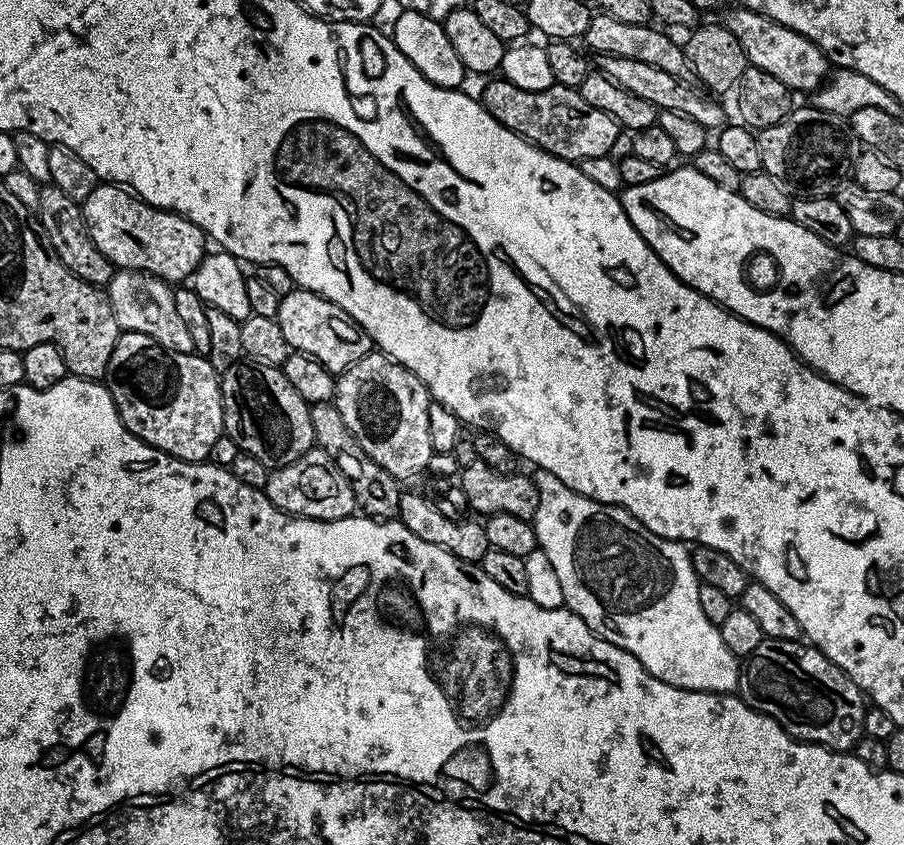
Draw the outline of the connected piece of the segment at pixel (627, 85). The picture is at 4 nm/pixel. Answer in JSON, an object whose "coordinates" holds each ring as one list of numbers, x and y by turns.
{"coordinates":[[602,56,599,57,598,63,599,71,610,77,618,86,622,86,622,90,630,90,630,94,646,98,646,102,650,102,657,110,681,112,686,114,686,118,694,118,694,122,702,122,702,126,709,130,719,130,726,123,724,108,716,101,719,99,701,90,695,83,674,78,674,74,666,74,666,70,658,70,646,62,637,62,634,58]]}

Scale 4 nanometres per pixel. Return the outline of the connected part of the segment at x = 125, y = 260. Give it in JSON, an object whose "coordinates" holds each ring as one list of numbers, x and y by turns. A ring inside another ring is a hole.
{"coordinates":[[100,182,82,202,84,221,94,246,117,269,132,268,135,272,149,272,159,280,176,286,187,281,206,255,206,237,194,222,176,212,147,204,127,187]]}

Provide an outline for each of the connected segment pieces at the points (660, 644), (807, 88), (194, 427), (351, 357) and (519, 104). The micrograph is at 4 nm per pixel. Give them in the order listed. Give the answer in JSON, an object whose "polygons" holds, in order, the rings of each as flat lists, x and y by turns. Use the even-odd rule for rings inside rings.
{"polygons":[[[537,471,534,479,538,486,536,542,558,573,567,608,578,614,593,634,634,654,654,678,691,692,735,693,740,686,742,664,734,653,726,650,719,627,702,614,698,603,701,582,694,574,689,549,679,540,667,540,646,530,617,504,603,504,570,490,554,474]],[[737,6,726,19,726,26,732,31,734,38,738,38,749,65,758,70,766,70,766,74,774,74,774,78,778,78,778,82,785,84,793,93,815,93,829,79,830,65,824,51,814,41,776,23,763,12]],[[121,331,118,342,114,346,114,354,110,354,110,362,106,366,102,380,109,394,111,394,112,400,116,404,116,409,124,425,126,425,138,439,146,441,146,443,150,446,154,446,159,452,164,452,166,455,173,456,179,460,204,462,211,457,214,442,218,442,218,438,224,435,224,407,222,406,222,398,220,397,220,376,214,370,214,366,208,360,207,356,198,356,195,352,175,352,166,346,162,346,158,342,154,342,154,338,150,338,146,334]],[[297,287,290,294,280,297,276,321,278,326,282,326,282,334,291,351,322,362,322,366,333,374,345,372,374,348,372,339,363,328,355,324,338,305,316,292,309,292,307,288]],[[492,79,496,80,490,81,485,86,484,96,482,95,482,103,486,111,499,124,506,126,511,132,518,134,523,140,527,140,529,144,536,145,537,148,548,152,551,156,556,156,559,160,579,162,586,158,607,156,611,147,614,146,615,139,622,133,622,129,614,117,610,114,602,114,602,110,590,106,590,102,586,102,586,98,582,98,575,88,567,88,555,83,546,90,522,90,522,86,514,86,514,82,509,80]]]}

